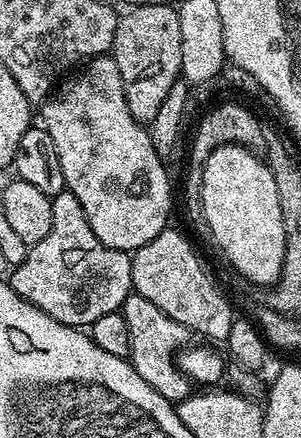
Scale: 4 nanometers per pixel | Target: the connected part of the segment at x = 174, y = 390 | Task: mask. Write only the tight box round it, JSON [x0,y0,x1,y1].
[122,293,190,405]

